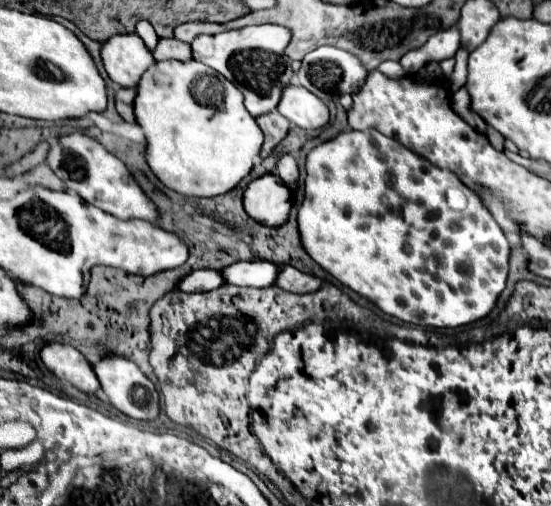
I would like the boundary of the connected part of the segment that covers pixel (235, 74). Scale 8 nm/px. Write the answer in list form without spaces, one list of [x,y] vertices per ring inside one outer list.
[[[252,25],[236,31],[224,31],[218,35],[198,35],[190,43],[192,59],[212,67],[234,83],[242,95],[246,109],[252,117],[270,113],[276,109],[280,95],[290,85],[292,61],[284,55],[284,47],[290,43],[290,31],[280,25]]]

